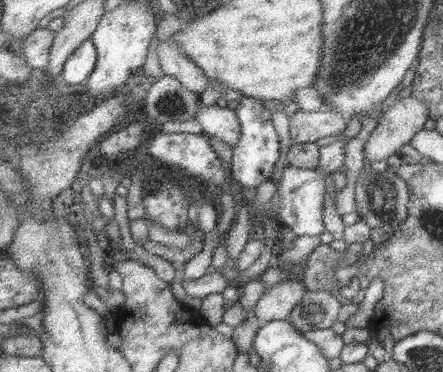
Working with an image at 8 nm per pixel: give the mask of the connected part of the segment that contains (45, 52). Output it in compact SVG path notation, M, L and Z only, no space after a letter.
M46 26L32 31L32 35L25 40L24 53L32 69L45 71L49 68L51 48L55 43L56 33Z

